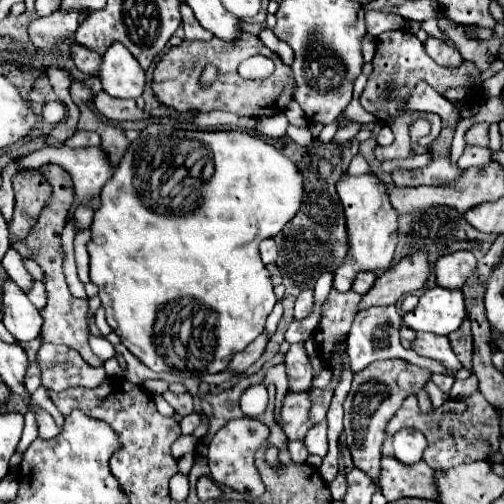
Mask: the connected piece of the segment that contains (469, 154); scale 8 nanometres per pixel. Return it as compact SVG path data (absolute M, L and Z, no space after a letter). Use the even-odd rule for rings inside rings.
M468 144L460 157L460 168L482 167L491 161L491 153L488 147L478 147Z

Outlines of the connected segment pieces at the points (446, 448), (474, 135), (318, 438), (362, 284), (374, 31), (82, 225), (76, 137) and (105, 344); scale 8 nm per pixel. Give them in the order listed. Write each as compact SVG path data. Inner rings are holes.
M472 393L470 397L462 399L448 399L442 407L432 409L430 413L422 413L416 397L410 395L388 423L388 435L398 433L398 429L418 429L426 435L428 447L424 451L424 459L434 471L444 471L470 461L486 461L500 451L502 439L498 409L494 409L494 405L490 405L482 393Z
M478 123L470 128L466 133L466 141L474 143L474 145L488 145L489 144L489 129L488 123Z
M324 419L324 421L320 421L320 423L316 423L316 425L308 431L308 435L306 435L304 443L306 443L306 447L308 447L308 451L310 451L312 455L324 457L324 455L328 453L326 431L328 431L328 421L326 421L326 419Z
M362 271L362 273L358 273L358 277L354 279L354 285L352 285L352 291L356 291L356 293L366 293L374 283L376 279L376 275L374 273L370 273L370 271Z
M366 11L366 27L368 27L368 35L372 35L376 39L382 31L386 33L386 31L394 31L394 29L404 29L406 21L392 13Z
M78 207L74 211L74 221L76 221L76 231L82 231L82 229L90 229L92 225L92 209L88 207Z
M76 131L72 137L66 139L66 145L74 147L74 149L96 147L96 145L100 145L100 137L98 137L98 133L92 133L92 131Z
M89 333L88 340L94 354L102 359L103 362L116 355L114 346L105 337L94 336Z

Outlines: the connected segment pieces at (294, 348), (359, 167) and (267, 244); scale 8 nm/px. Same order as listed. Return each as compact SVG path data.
M304 341L290 345L290 351L286 353L286 371L288 371L288 379L290 379L290 391L294 389L310 389L310 381L312 381L312 363L310 357L304 349Z
M354 155L354 159L352 159L352 163L350 163L350 169L346 171L348 175L362 175L362 173L368 173L370 171L370 167L368 167L368 163L366 163L366 159L364 159L364 155Z
M264 239L262 243L260 243L260 257L262 257L262 261L268 265L268 263L274 263L276 261L276 255L278 255L278 251L276 251L276 243L274 243L274 239Z

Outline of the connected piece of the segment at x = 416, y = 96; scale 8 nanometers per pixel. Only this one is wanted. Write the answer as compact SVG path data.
M424 81L418 83L412 91L412 95L406 99L406 111L408 113L436 113L440 115L442 121L450 121L454 123L458 119L458 109L446 101L440 93L436 93L430 85L426 85Z

